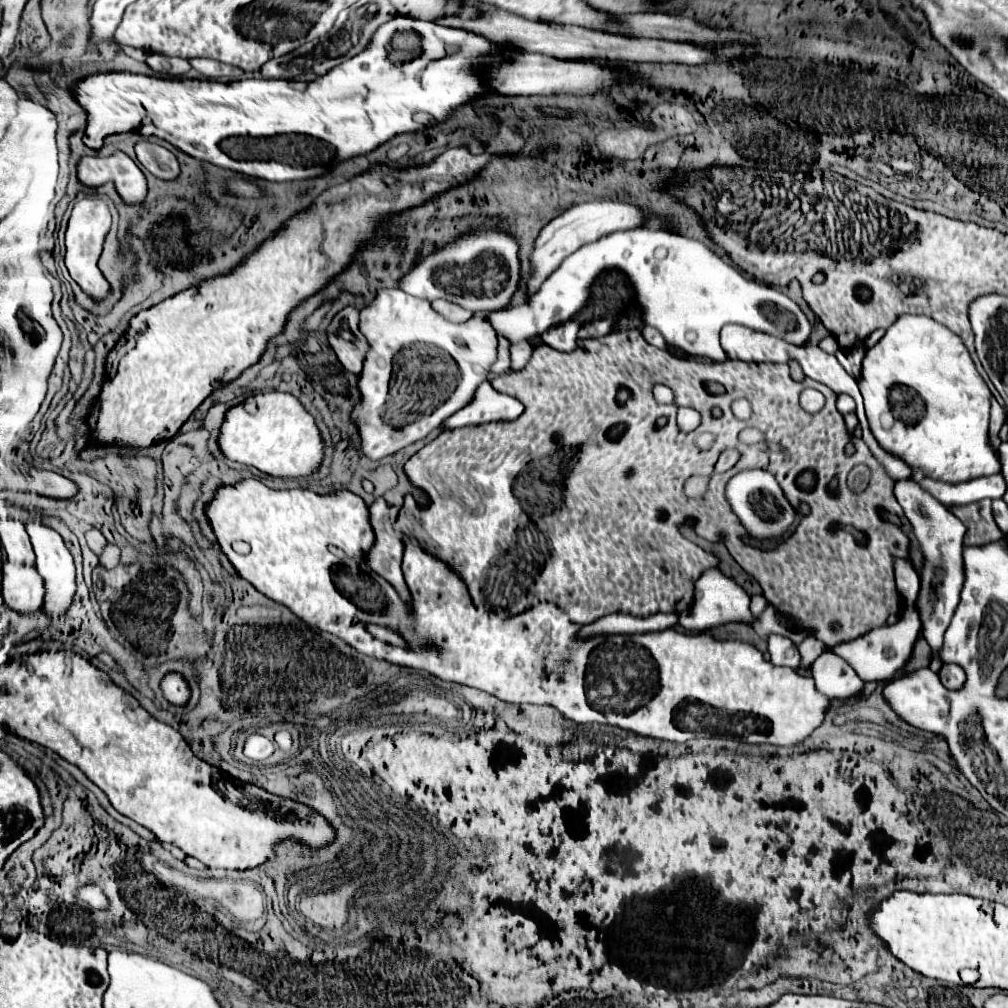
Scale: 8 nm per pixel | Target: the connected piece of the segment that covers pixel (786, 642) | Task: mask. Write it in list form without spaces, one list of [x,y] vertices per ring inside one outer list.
[[[769,636],[769,654],[775,666],[789,666],[797,670],[797,646],[789,638]]]

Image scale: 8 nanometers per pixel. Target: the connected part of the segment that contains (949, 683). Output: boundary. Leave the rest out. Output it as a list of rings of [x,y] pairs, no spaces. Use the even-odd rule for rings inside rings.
[[[954,663],[943,664],[938,672],[939,680],[947,686],[947,688],[961,688],[965,682],[965,673],[963,669]]]

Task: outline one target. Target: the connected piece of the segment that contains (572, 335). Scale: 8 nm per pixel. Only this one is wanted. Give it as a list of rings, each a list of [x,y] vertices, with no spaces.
[[[567,320],[543,334],[543,342],[561,350],[561,352],[571,352],[577,346],[577,332],[581,324],[577,320]]]

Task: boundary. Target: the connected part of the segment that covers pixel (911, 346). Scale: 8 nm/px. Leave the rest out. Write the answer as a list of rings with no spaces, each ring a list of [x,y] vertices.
[[[917,314],[899,316],[887,334],[867,350],[859,388],[865,400],[869,428],[879,446],[901,458],[907,466],[921,468],[927,478],[959,484],[1001,472],[999,458],[993,446],[989,446],[987,436],[993,394],[977,372],[963,340],[933,318]]]

